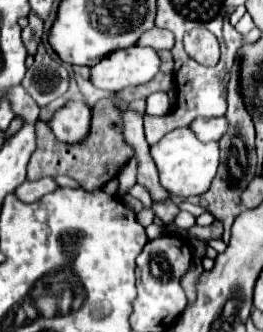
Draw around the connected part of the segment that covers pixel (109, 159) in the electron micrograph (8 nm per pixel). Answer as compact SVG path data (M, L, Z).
M159 72L157 78L153 78L151 82L143 84L143 86L135 86L135 88L125 88L121 92L117 92L113 98L101 98L93 110L91 110L91 132L87 134L87 138L83 138L77 144L65 144L65 142L57 142L55 134L51 132L51 128L47 126L47 122L37 122L37 150L33 152L29 166L27 166L27 180L39 180L45 176L57 176L57 174L65 174L73 180L79 182L81 188L85 190L99 190L103 188L109 180L113 180L121 166L127 164L133 156L133 148L125 142L123 138L123 130L121 130L121 108L117 106L117 102L125 102L129 104L131 100L137 100L141 96L149 96L153 92L169 92L171 88L175 88L175 76L173 74L163 74Z

